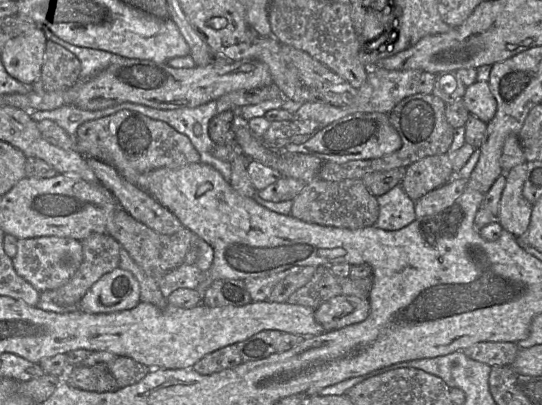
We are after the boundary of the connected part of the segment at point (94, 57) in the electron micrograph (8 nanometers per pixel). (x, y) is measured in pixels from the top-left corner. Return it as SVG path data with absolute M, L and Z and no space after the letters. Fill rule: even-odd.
M40 29L48 41L60 43L63 47L79 58L81 62L80 80L88 80L111 64L124 59L124 57L108 51L73 45L46 29Z

